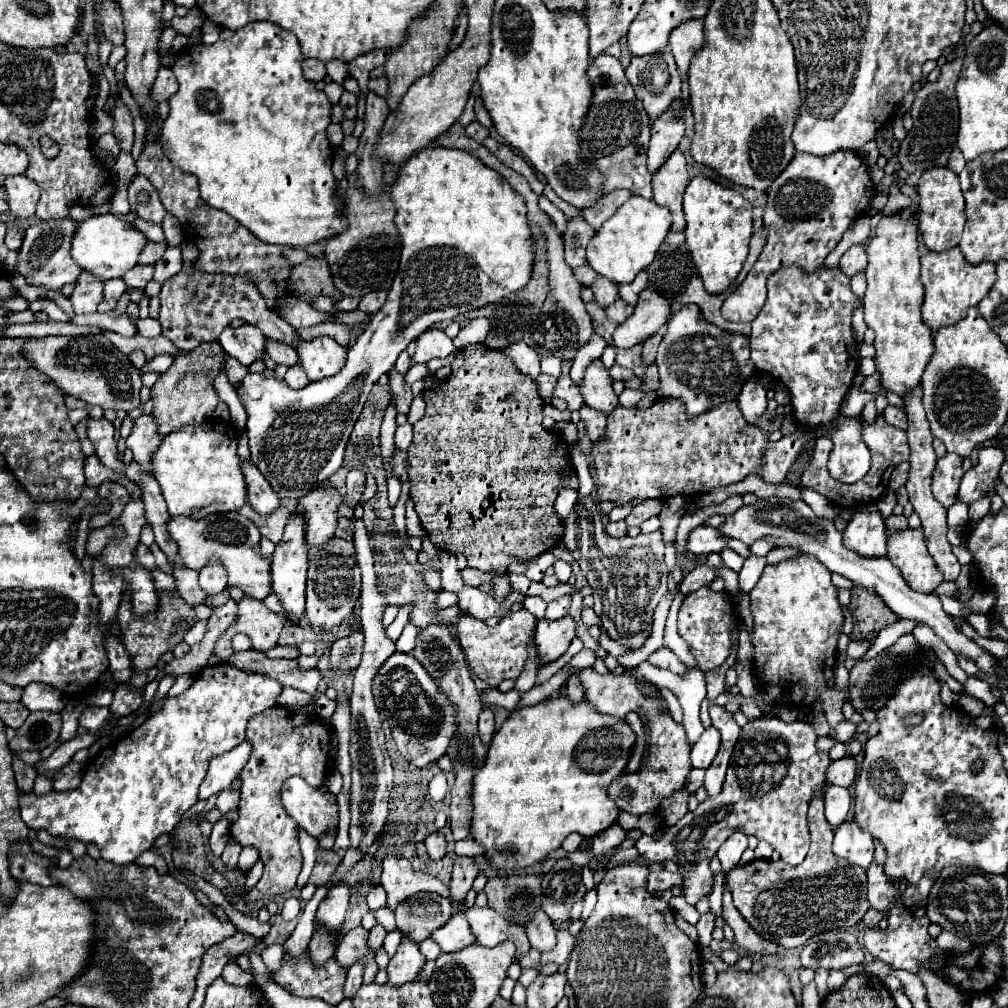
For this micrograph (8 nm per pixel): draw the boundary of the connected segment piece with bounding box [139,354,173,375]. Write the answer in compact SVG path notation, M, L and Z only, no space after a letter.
M162 354L156 356L151 362L147 362L142 368L139 369L139 371L142 375L150 371L164 373L170 367L170 365L172 365L172 363L172 355Z

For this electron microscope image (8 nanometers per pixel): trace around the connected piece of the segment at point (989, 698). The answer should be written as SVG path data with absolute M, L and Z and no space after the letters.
M970 675L970 677L966 679L964 691L966 691L966 695L976 697L976 699L984 701L986 705L994 705L994 703L996 703L996 697L990 693L990 685L988 685L984 679L980 679L978 675Z

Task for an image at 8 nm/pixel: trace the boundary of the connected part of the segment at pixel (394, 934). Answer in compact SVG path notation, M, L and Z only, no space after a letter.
M390 931L390 933L386 933L384 949L386 949L386 953L388 953L388 955L396 955L396 951L398 951L400 943L402 943L402 935L400 935L398 931Z

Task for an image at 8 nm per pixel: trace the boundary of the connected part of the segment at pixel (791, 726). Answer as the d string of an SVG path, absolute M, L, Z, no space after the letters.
M774 715L752 719L742 727L734 745L720 797L708 797L696 811L688 811L676 825L664 831L662 839L656 841L650 835L642 835L634 847L642 853L644 861L650 859L648 863L662 859L678 863L678 871L684 875L684 897L690 905L696 905L704 889L712 891L712 871L708 863L734 831L768 841L788 865L800 865L810 849L806 823L808 805L814 791L826 783L824 773L828 763L828 753L816 747L812 723L786 723Z

